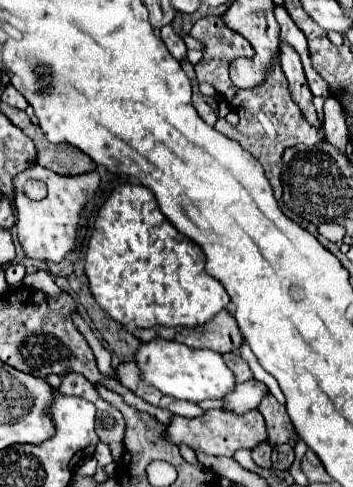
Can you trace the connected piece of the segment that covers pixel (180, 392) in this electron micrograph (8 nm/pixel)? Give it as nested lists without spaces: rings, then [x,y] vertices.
[[[153,340],[149,344],[141,344],[135,354],[135,362],[139,364],[147,384],[177,400],[189,400],[195,404],[201,400],[221,400],[235,388],[235,374],[229,370],[223,356],[213,350],[195,350],[179,342]]]

